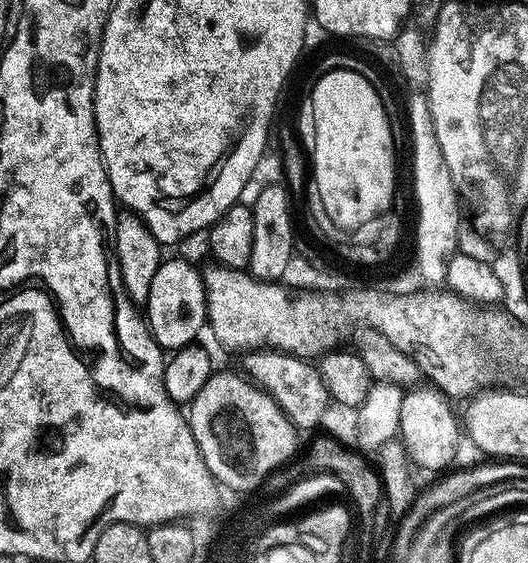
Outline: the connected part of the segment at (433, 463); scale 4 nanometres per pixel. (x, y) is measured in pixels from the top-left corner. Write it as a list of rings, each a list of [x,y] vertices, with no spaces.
[[[413,386],[404,393],[402,409],[399,413],[400,439],[406,451],[422,469],[441,468],[445,470],[457,456],[457,428],[459,432],[459,416],[453,413],[450,397],[436,386]]]

